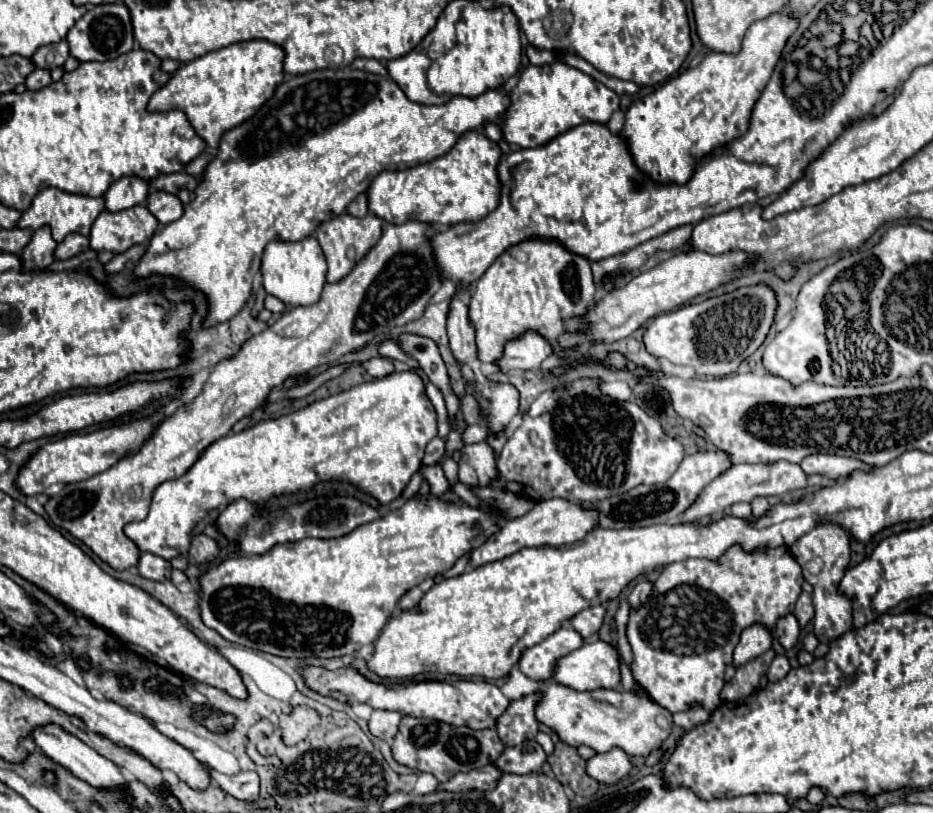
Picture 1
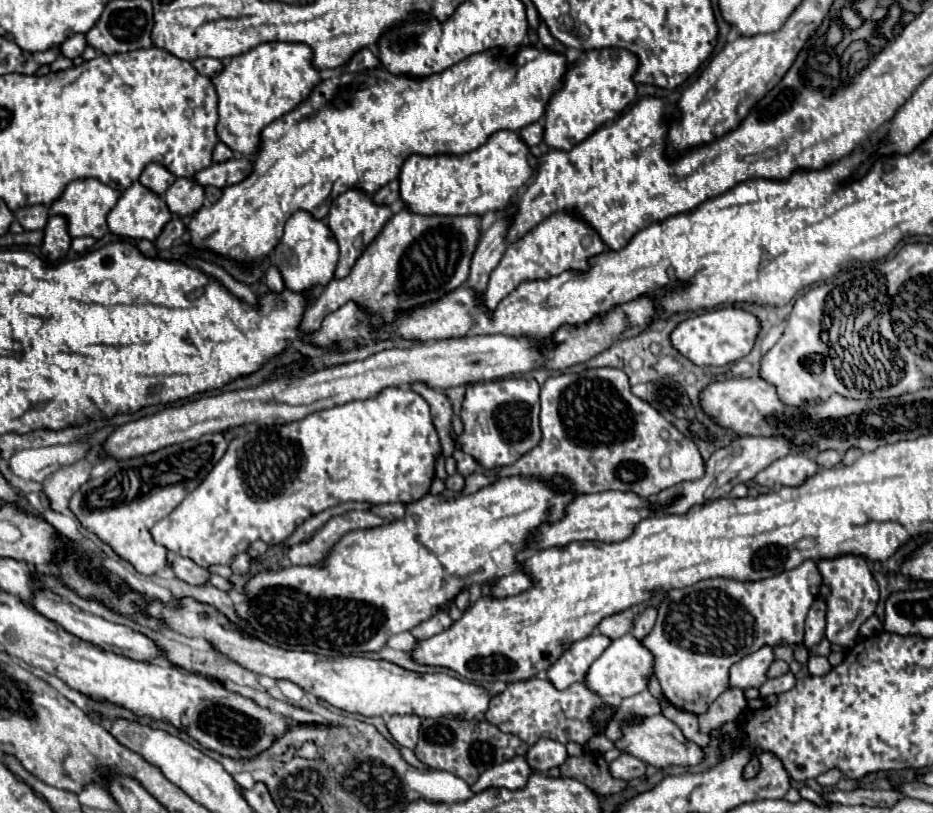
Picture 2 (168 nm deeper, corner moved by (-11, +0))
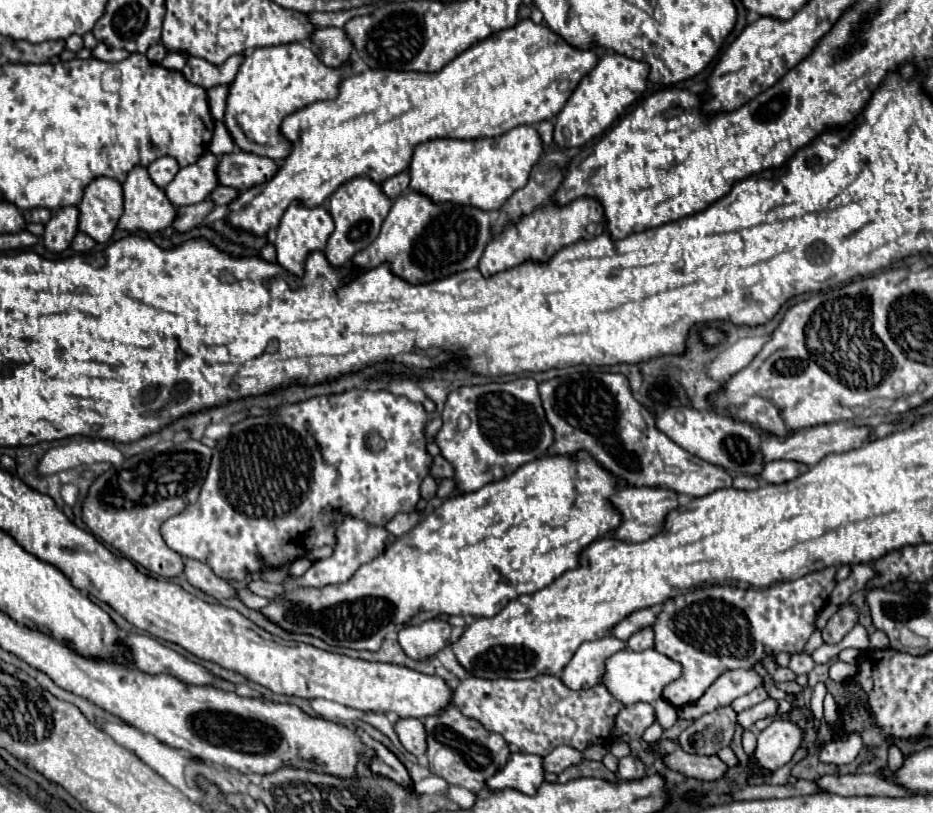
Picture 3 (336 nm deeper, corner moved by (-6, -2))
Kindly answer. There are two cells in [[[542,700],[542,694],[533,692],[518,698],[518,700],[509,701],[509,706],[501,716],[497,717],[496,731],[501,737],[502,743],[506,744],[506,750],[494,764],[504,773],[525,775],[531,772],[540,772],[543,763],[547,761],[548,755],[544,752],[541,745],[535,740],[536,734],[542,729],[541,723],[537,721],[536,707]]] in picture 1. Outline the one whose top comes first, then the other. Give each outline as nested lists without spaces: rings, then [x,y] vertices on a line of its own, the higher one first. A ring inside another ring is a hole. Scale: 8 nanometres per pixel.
[[[533,692],[509,701],[509,706],[497,717],[496,731],[506,747],[518,746],[526,740],[534,740],[542,729],[537,721],[536,707],[542,700],[542,694]]]
[[[526,740],[518,746],[506,747],[494,764],[504,773],[525,775],[540,772],[548,755],[536,740]]]

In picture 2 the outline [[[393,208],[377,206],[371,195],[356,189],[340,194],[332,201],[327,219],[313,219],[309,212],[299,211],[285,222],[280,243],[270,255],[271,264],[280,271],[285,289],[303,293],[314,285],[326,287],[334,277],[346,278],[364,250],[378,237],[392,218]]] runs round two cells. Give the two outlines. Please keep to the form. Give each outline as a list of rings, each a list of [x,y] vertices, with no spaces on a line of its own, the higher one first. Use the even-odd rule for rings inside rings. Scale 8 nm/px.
[[[356,189],[343,192],[336,200],[332,201],[332,207],[330,207],[326,221],[329,231],[332,231],[339,246],[339,258],[334,277],[338,279],[346,278],[352,272],[352,267],[356,264],[358,258],[382,232],[393,213],[393,208],[377,206],[373,203],[371,195],[356,191]]]
[[[299,211],[285,222],[280,243],[270,255],[271,264],[280,271],[285,289],[294,293],[303,293],[314,285],[326,287],[334,279],[338,264],[339,246],[327,221],[313,219],[309,212]]]

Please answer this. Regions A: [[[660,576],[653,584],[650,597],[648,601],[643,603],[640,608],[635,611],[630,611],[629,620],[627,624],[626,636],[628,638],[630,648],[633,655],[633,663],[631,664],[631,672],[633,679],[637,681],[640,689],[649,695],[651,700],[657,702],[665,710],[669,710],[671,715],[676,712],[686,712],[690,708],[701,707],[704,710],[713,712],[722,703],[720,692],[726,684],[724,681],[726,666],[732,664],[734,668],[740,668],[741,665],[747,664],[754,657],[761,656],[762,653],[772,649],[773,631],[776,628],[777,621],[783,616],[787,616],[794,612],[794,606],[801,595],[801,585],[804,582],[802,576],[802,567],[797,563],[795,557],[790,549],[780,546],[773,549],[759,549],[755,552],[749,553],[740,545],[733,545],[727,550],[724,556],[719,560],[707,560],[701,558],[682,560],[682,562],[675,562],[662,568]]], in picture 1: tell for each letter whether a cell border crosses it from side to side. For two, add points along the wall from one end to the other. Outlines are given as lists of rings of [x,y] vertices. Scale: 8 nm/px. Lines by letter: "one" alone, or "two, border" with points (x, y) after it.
A: two, border (772, 632), (758, 623), (749, 625), (740, 634), (731, 656), (731, 663)

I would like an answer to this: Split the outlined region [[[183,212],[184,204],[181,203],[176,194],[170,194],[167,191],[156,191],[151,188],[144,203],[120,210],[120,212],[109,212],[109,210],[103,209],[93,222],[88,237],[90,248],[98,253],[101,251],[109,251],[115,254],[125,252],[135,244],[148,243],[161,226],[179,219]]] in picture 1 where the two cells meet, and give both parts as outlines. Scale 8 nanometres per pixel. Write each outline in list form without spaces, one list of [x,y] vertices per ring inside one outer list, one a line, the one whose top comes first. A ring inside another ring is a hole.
[[[152,188],[147,195],[147,199],[145,199],[144,206],[147,206],[161,226],[179,219],[184,212],[184,204],[181,203],[176,194],[170,194],[167,191],[156,191]]]
[[[144,203],[137,204],[137,206],[133,206],[132,208],[120,210],[120,212],[109,212],[109,210],[103,209],[95,219],[95,222],[93,222],[88,240],[90,240],[90,248],[96,250],[98,253],[101,251],[109,251],[119,254],[120,252],[129,250],[135,244],[148,243],[150,238],[160,228],[160,222],[151,214],[147,206],[144,206]]]

